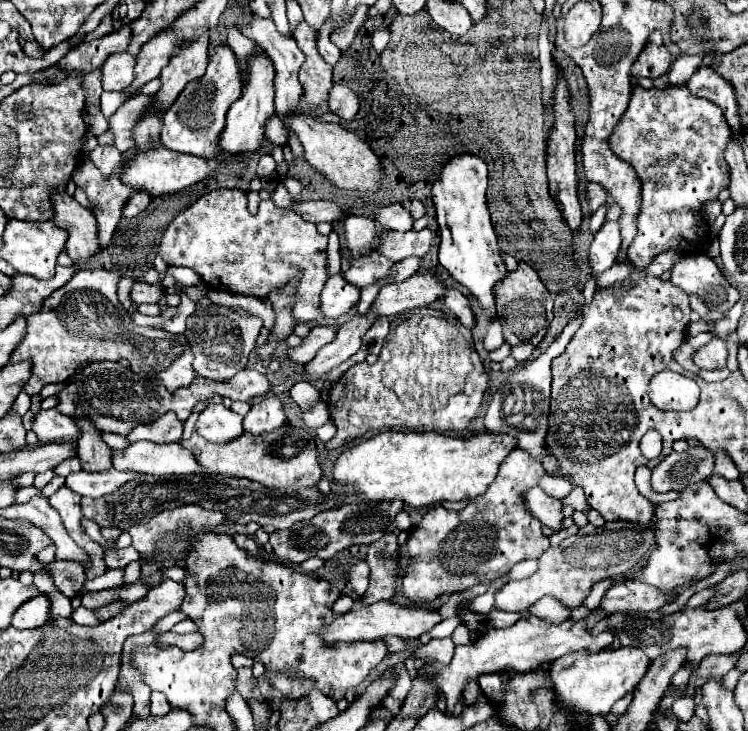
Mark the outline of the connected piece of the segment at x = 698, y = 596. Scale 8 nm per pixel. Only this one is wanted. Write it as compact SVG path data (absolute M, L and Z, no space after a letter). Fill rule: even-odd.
M715 586L696 591L688 600L685 607L699 607L705 605L714 595Z

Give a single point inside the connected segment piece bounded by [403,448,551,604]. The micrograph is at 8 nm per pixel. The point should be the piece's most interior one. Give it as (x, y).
(447, 552)

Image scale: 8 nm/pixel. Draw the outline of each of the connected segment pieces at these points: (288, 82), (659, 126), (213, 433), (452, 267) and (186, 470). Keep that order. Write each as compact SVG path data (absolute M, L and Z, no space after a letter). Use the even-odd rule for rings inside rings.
M243 12L243 14L239 14L237 28L239 28L239 32L245 34L247 38L255 40L257 46L261 46L261 50L265 50L265 52L271 56L271 60L273 60L273 64L275 64L275 112L277 112L277 116L279 116L281 120L287 122L287 118L289 118L291 114L301 112L299 100L301 100L303 88L301 88L301 84L299 84L299 80L297 80L297 74L299 74L301 64L305 62L305 54L299 50L297 42L295 42L291 36L281 34L281 32L275 28L275 24L273 24L271 18L259 18L259 16L251 14L251 12Z
M633 86L631 102L617 126L609 136L609 148L617 158L631 164L641 180L641 214L639 214L639 234L629 248L629 260L637 268L647 268L653 258L667 250L679 250L683 254L703 252L709 240L709 226L701 214L701 208L715 200L723 188L729 186L729 168L725 162L725 146L729 142L731 130L721 114L721 108L705 98L689 94L687 86L667 86L665 90L645 90Z
M209 404L197 420L197 434L209 442L229 442L243 434L241 416L225 408L223 404Z
M461 154L453 156L445 162L439 178L433 184L431 196L433 206L439 222L439 262L441 266L465 288L471 290L471 294L479 300L479 304L485 308L489 318L495 318L495 296L493 286L497 280L501 280L507 270L499 252L497 236L491 224L491 216L485 204L485 190L487 190L487 166L479 156Z
M133 442L125 450L113 450L113 466L117 470L133 470L153 476L207 474L197 462L195 454L191 454L179 442Z

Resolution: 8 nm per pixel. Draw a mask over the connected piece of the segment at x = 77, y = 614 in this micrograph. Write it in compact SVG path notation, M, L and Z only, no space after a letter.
M83 606L79 610L75 610L71 618L73 618L73 622L77 622L81 626L97 626L97 624L101 624L101 620L95 616L95 612L93 610L87 610Z

